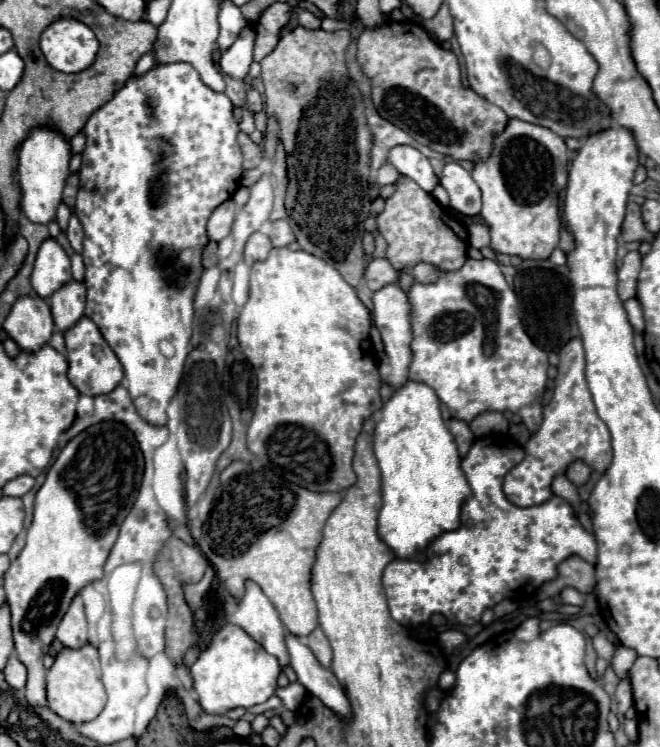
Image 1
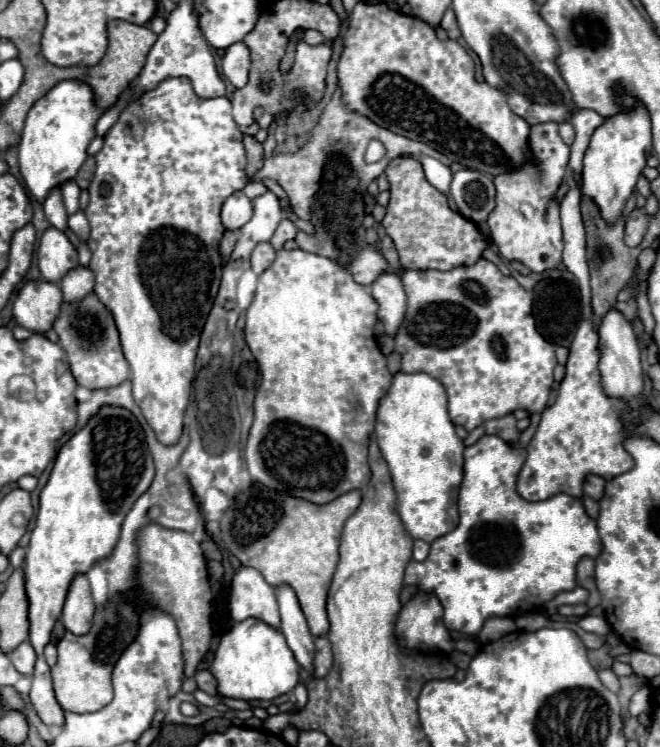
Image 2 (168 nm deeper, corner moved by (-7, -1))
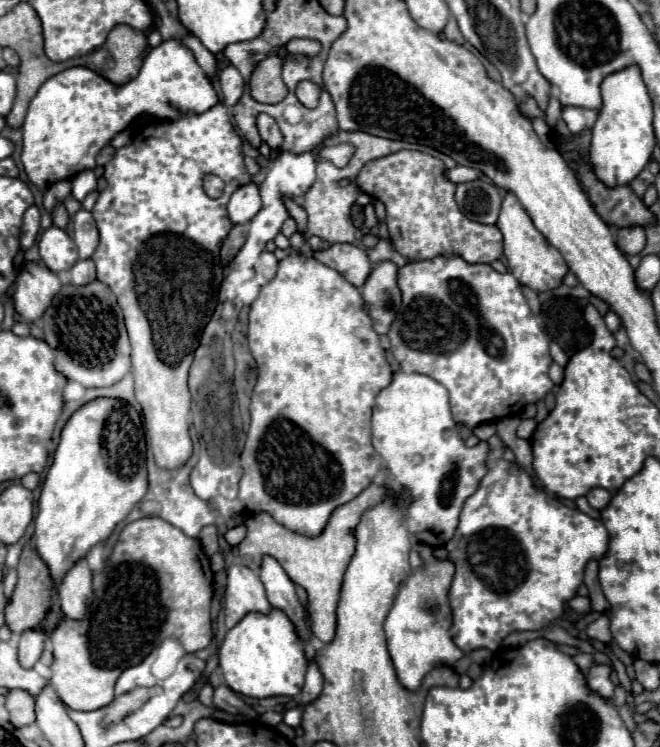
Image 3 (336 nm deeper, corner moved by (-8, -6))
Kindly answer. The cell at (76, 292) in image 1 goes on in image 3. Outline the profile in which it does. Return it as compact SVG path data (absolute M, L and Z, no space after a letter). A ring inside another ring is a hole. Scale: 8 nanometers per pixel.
M88 258L88 260L78 260L72 268L70 268L70 274L72 274L72 284L90 284L92 280L96 280L96 268L94 268L94 262Z

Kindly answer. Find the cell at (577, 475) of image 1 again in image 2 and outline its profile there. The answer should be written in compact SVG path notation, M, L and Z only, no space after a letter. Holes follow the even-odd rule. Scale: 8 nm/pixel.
M587 475L585 483L583 483L583 493L591 499L601 499L603 497L603 485L605 479L599 475Z

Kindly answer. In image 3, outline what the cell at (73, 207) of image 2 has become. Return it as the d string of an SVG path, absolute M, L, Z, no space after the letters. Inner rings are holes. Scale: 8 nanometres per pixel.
M84 170L72 180L72 196L76 200L82 202L86 198L86 194L90 194L92 190L96 190L96 174L94 174L94 170Z

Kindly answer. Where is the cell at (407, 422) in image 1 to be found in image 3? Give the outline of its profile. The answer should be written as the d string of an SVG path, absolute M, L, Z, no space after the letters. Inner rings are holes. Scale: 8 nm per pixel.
M396 372L390 386L386 386L376 396L376 406L372 412L372 446L384 458L386 468L394 474L394 478L402 486L406 486L414 496L406 514L408 530L414 534L418 542L430 546L444 546L454 536L464 500L478 490L480 480L488 472L488 444L480 442L478 448L468 448L464 444L464 440L458 434L458 426L450 414L448 390L440 382L424 374Z

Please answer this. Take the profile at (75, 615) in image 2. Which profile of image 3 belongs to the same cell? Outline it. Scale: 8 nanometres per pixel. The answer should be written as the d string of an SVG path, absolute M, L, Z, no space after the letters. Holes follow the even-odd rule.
M80 558L80 562L76 562L68 574L64 574L58 586L58 596L66 618L78 620L86 614L92 600L92 570L88 568L86 558Z

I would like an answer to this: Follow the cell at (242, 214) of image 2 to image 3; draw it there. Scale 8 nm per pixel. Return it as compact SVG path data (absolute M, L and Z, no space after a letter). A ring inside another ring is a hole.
M248 182L244 186L240 186L228 202L228 216L234 224L246 224L250 222L258 210L260 210L262 202L260 202L260 192L258 186L254 182Z

